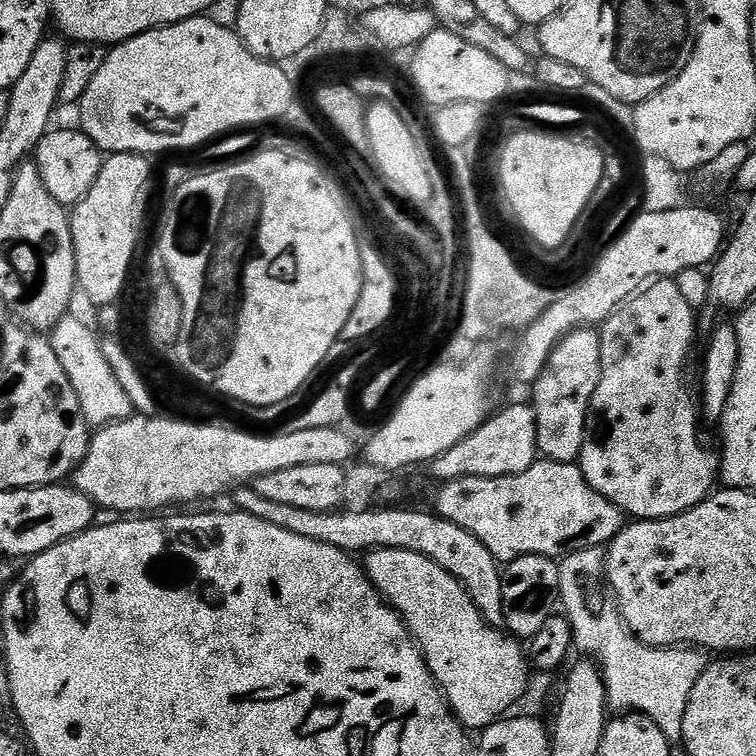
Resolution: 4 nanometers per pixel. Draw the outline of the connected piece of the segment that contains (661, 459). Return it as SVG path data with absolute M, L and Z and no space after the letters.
M661 278L637 292L631 300L627 300L599 329L600 345L602 346L600 381L594 390L590 423L578 463L586 482L590 482L590 486L594 486L594 490L598 490L598 494L602 494L602 498L614 502L614 506L623 510L625 517L636 520L665 520L698 506L708 499L717 487L720 475L720 457L715 451L708 452L707 446L700 441L702 412L698 407L698 400L693 389L692 392L688 389L688 380L684 377L688 372L688 359L692 356L692 343L696 340L696 316L698 316L697 309L691 308L685 301L683 294L678 290L675 279Z

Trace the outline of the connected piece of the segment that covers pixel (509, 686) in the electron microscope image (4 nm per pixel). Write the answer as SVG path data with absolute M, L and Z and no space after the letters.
M388 548L369 551L363 558L362 567L368 573L368 581L404 620L456 719L468 730L483 730L505 719L507 711L524 700L528 688L530 665L521 641L489 625L467 589L430 558L410 550Z

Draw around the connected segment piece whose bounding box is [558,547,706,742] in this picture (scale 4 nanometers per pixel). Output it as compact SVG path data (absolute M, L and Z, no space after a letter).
M603 547L569 552L559 561L559 566L559 603L572 627L575 651L591 658L600 669L609 709L616 714L640 712L658 722L668 740L682 741L686 702L690 702L690 690L694 690L698 678L702 678L704 673L705 653L688 646L651 648L628 631L624 619L620 617L616 597L608 587L608 565Z

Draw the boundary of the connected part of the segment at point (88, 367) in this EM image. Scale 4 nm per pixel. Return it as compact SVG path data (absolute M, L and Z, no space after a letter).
M75 314L62 317L50 329L50 339L54 354L58 354L58 362L62 362L62 370L66 370L66 378L70 378L70 386L74 386L74 394L78 394L78 406L82 406L82 414L89 429L99 430L110 424L129 420L134 414L130 397L122 390L122 385L115 377L110 362L106 360L101 344L101 337L96 337L97 329L91 324L83 324Z

